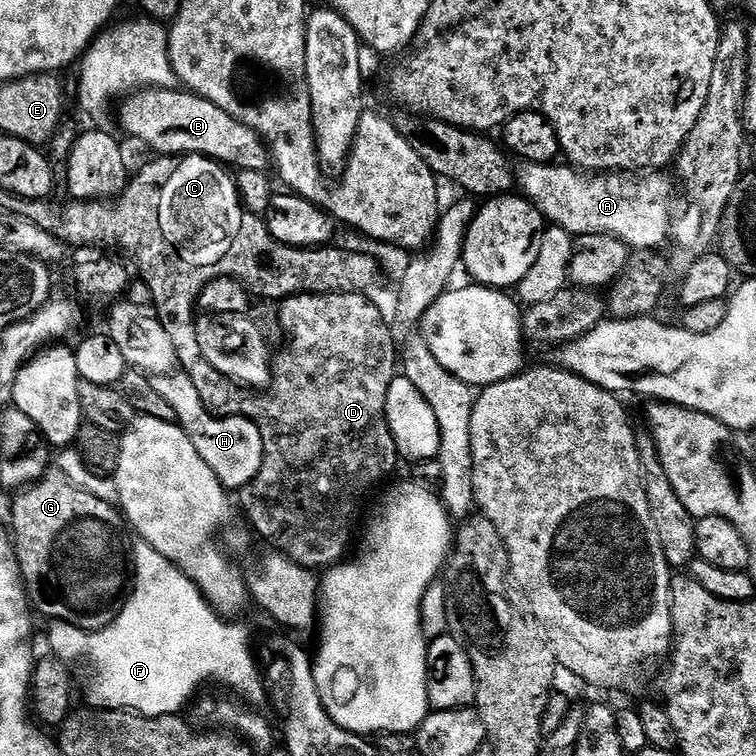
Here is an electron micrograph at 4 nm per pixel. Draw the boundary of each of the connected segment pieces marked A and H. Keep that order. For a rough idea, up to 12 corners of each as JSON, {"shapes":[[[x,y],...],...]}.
{"shapes":[[[521,161],[517,187],[572,236],[667,241],[664,174]],[[186,374],[158,394],[224,488],[263,466],[266,439],[245,416],[215,417]]]}

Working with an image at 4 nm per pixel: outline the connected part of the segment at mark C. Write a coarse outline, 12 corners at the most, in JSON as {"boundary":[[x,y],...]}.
{"boundary":[[185,155],[160,228],[185,267],[232,252],[245,210],[213,158]]}

